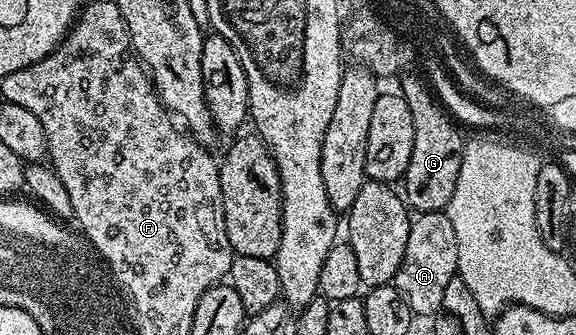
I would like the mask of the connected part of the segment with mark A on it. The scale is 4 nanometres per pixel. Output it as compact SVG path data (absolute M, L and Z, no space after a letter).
M448 213L417 214L410 224L407 248L391 285L407 300L413 315L436 315L443 304L447 283L457 277L458 260L459 244L455 244L455 228L451 228Z

